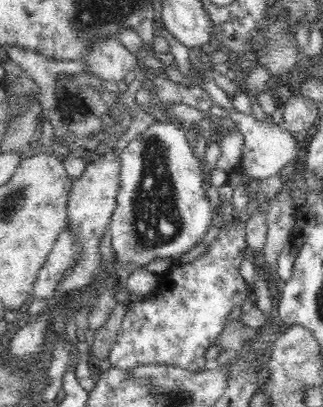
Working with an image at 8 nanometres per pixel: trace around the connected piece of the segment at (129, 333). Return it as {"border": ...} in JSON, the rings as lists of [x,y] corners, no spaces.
{"border":[[[227,218],[219,223],[216,237],[203,254],[193,261],[177,266],[172,261],[172,267],[154,294],[129,303],[115,345],[108,356],[113,368],[129,374],[139,366],[173,366],[189,371],[202,371],[210,366],[205,359],[205,350],[213,346],[214,341],[223,333],[233,309],[242,307],[248,298],[248,284],[239,273],[239,265],[245,260],[246,254],[246,221]]]}

